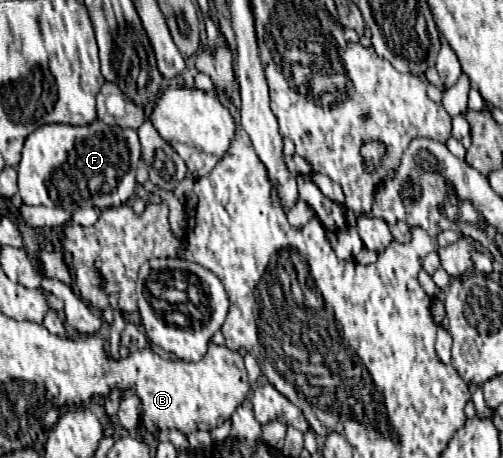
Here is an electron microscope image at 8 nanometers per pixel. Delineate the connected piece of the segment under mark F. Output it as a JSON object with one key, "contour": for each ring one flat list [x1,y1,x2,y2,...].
{"contour":[[96,119,90,125,74,127,64,123,42,125,34,133,28,135,22,151,22,161,18,165,18,193,24,205,46,205,46,207,64,207,68,211,76,211,76,207,120,207,130,197,136,195,136,171,142,157,142,147,138,139,138,131,130,127,106,125,102,119]]}

